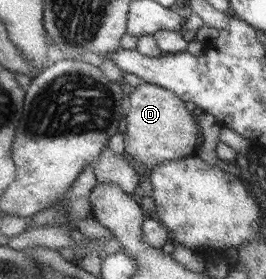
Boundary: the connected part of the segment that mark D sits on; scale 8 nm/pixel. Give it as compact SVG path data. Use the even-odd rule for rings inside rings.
M142 82L128 99L126 135L124 136L126 154L131 155L136 163L154 170L156 166L195 155L198 149L198 120L193 112L188 111L175 93L150 83Z

